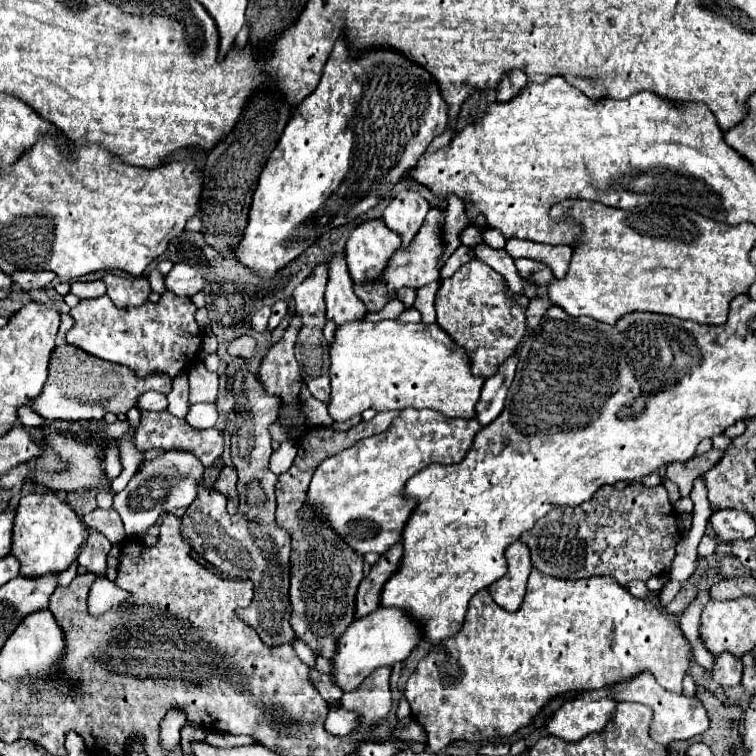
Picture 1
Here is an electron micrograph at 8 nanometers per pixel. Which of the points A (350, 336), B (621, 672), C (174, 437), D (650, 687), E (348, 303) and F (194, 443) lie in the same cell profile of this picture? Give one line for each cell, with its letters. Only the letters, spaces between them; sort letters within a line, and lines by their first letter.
A
B
C F
D
E

